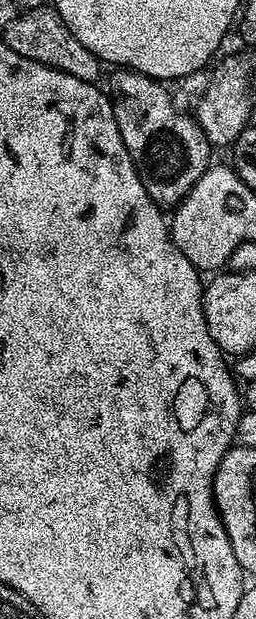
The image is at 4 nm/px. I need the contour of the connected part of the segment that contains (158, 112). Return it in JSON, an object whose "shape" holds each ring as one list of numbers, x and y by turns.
{"shape":[[114,70,110,76,109,95,114,105,116,126,124,146,138,171,144,190,159,206,176,206,196,186,196,182,211,167,212,145,198,125,197,119,181,112,170,101,170,92,165,83,139,72]]}

